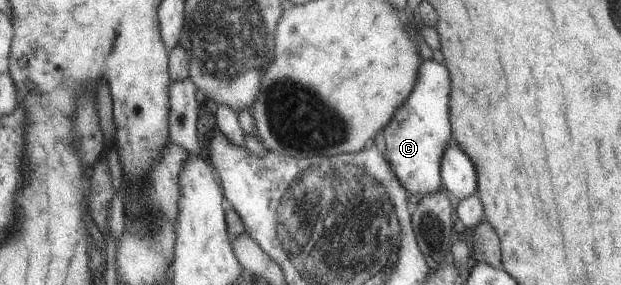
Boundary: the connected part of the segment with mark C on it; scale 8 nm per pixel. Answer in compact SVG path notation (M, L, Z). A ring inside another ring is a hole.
M422 60L418 66L417 81L413 90L393 117L383 127L385 141L384 155L390 163L398 181L412 195L419 197L434 193L440 187L440 157L452 141L452 122L449 119L448 93L450 79L444 65L436 61Z

